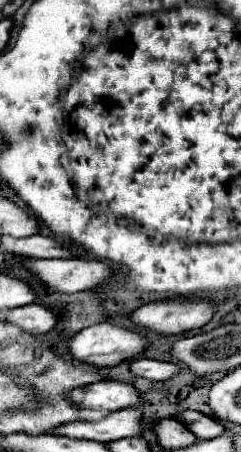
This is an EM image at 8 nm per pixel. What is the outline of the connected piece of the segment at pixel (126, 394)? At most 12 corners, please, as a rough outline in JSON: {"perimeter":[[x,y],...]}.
{"perimeter":[[103,380],[75,388],[69,398],[81,408],[111,412],[139,406],[133,384]]}

